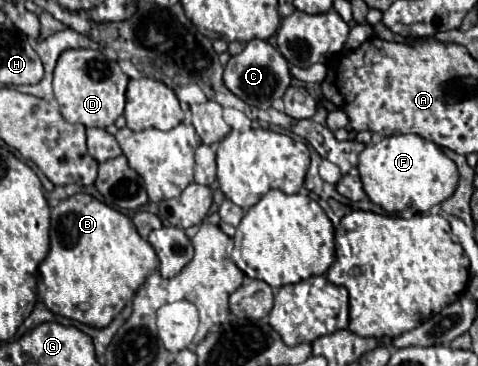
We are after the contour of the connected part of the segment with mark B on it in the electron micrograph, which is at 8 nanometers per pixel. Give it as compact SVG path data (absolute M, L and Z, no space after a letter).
M77 193L51 209L51 247L39 265L37 293L55 315L89 327L107 327L157 265L153 247L137 233L127 215L91 195Z

